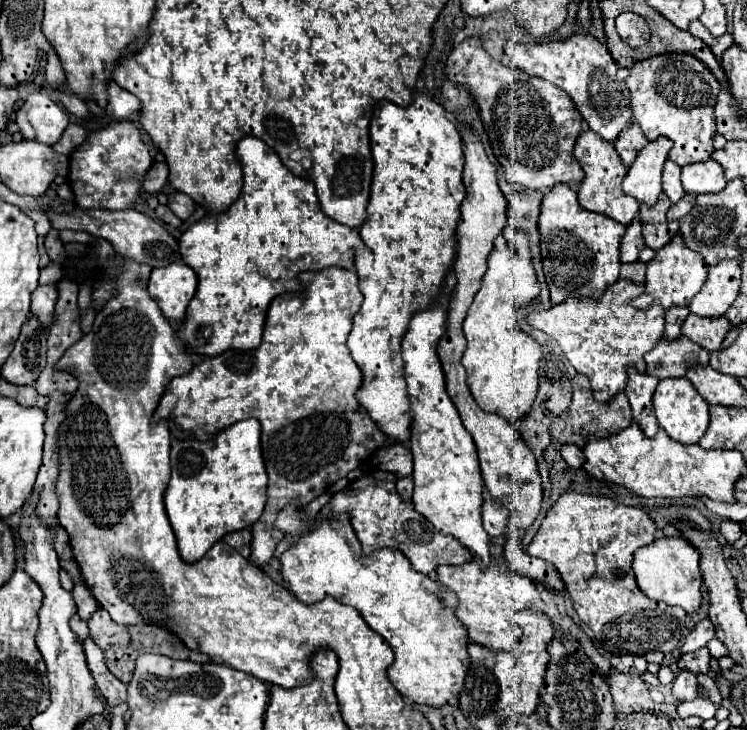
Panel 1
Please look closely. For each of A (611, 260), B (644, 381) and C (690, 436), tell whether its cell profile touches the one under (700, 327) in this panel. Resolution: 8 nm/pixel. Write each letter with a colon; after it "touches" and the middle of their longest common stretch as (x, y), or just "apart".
A: apart
B: apart
C: apart

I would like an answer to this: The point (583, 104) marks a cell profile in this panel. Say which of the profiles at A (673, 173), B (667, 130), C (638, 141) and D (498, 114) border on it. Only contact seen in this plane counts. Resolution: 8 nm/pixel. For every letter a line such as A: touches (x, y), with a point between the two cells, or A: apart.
A: apart
B: touches (628, 100)
C: touches (621, 130)
D: touches (563, 90)

